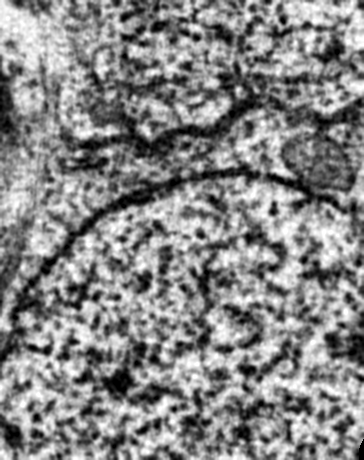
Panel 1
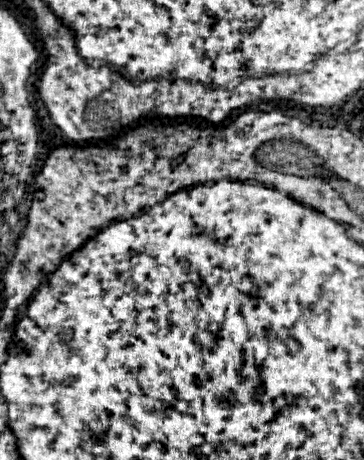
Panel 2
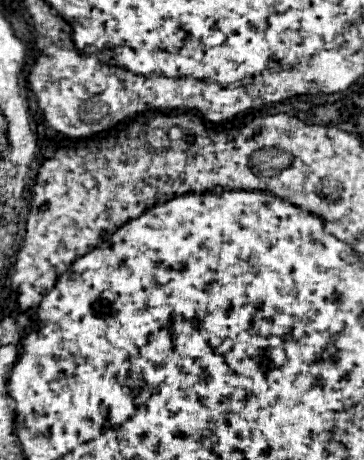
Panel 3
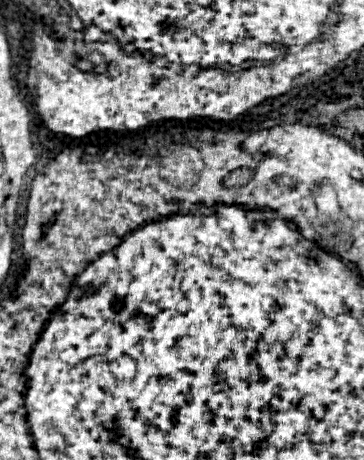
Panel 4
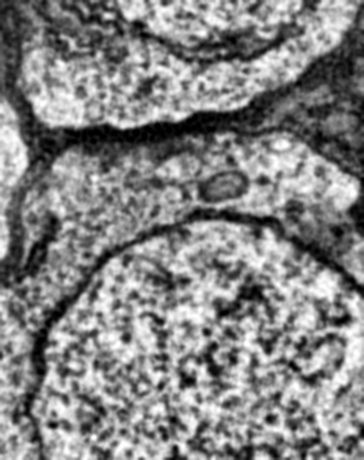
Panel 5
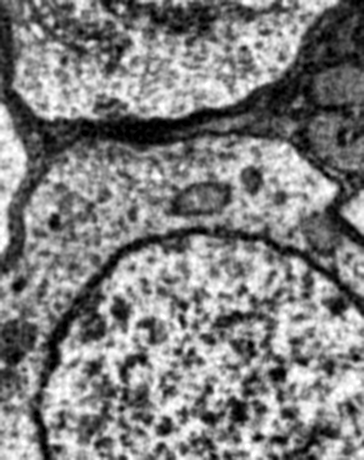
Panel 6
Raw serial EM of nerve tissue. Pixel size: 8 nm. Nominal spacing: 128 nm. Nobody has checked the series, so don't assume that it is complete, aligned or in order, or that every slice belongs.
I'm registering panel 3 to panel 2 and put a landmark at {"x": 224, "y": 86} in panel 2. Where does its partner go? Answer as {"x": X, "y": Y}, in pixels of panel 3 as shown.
{"x": 226, "y": 86}

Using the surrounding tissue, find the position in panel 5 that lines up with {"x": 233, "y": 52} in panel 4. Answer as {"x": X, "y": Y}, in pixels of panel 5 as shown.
{"x": 235, "y": 50}

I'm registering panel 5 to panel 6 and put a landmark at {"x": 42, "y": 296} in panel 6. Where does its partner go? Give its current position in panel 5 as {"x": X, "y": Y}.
{"x": 42, "y": 291}

